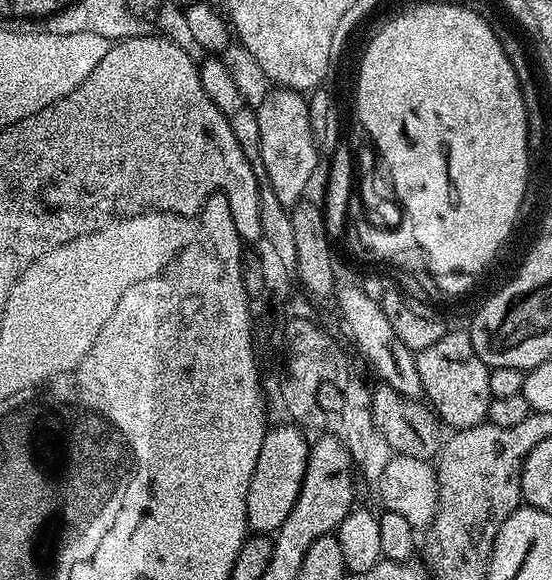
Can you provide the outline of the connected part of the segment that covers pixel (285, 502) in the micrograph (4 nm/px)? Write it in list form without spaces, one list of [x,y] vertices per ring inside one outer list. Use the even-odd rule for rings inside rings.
[[[293,424],[270,427],[263,436],[260,455],[249,482],[246,496],[246,518],[248,529],[254,533],[273,534],[279,530],[285,517],[293,510],[300,494],[304,474],[307,471],[309,442],[301,436],[302,431]]]

